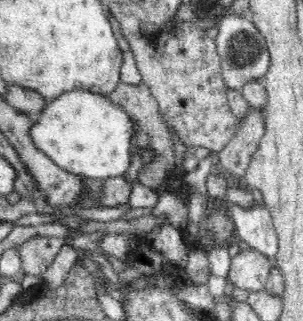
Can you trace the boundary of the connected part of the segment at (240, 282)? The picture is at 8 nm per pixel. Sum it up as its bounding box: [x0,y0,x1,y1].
[229,246,272,294]

